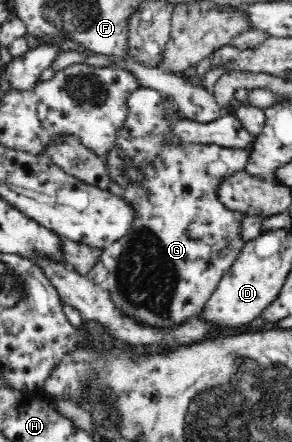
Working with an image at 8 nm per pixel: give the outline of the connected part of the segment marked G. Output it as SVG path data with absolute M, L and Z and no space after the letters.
M145 87L138 88L128 96L127 120L105 159L110 178L108 191L124 198L134 208L136 217L129 232L104 247L100 256L101 263L108 271L104 287L117 308L155 328L177 326L189 316L202 312L218 281L231 269L237 254L241 252L244 245L239 237L241 213L222 205L215 195L215 188L225 176L244 170L255 140L255 136L252 136L251 146L247 148L167 143L168 135L177 121L165 119L163 97L160 91Z

